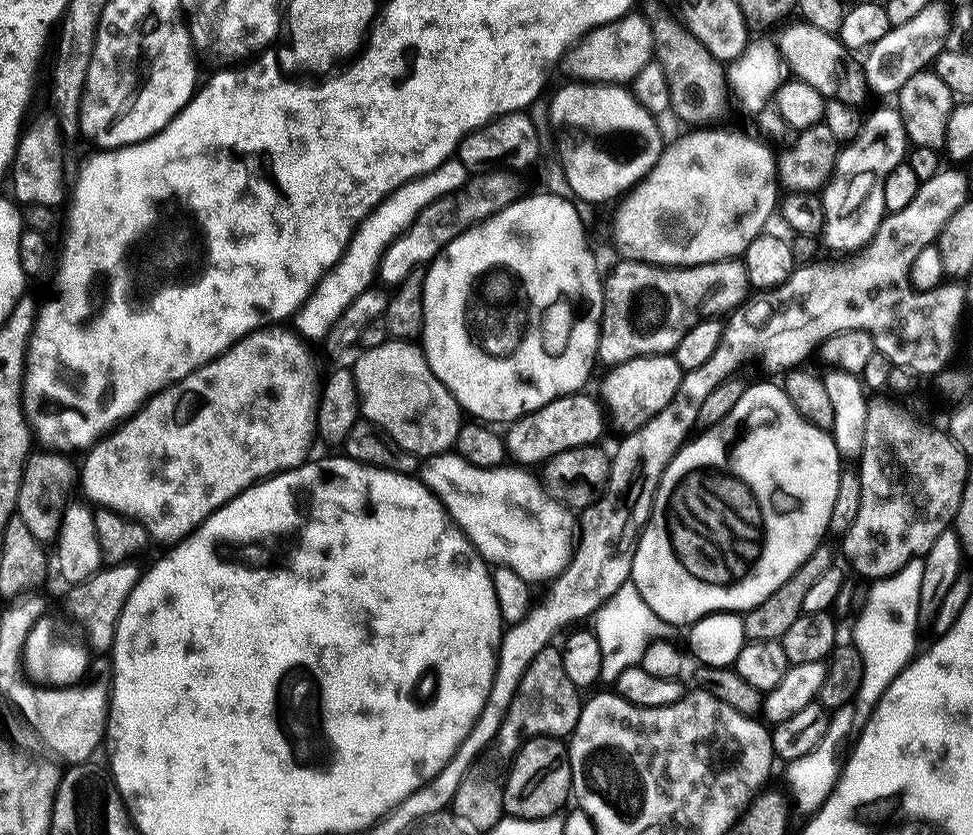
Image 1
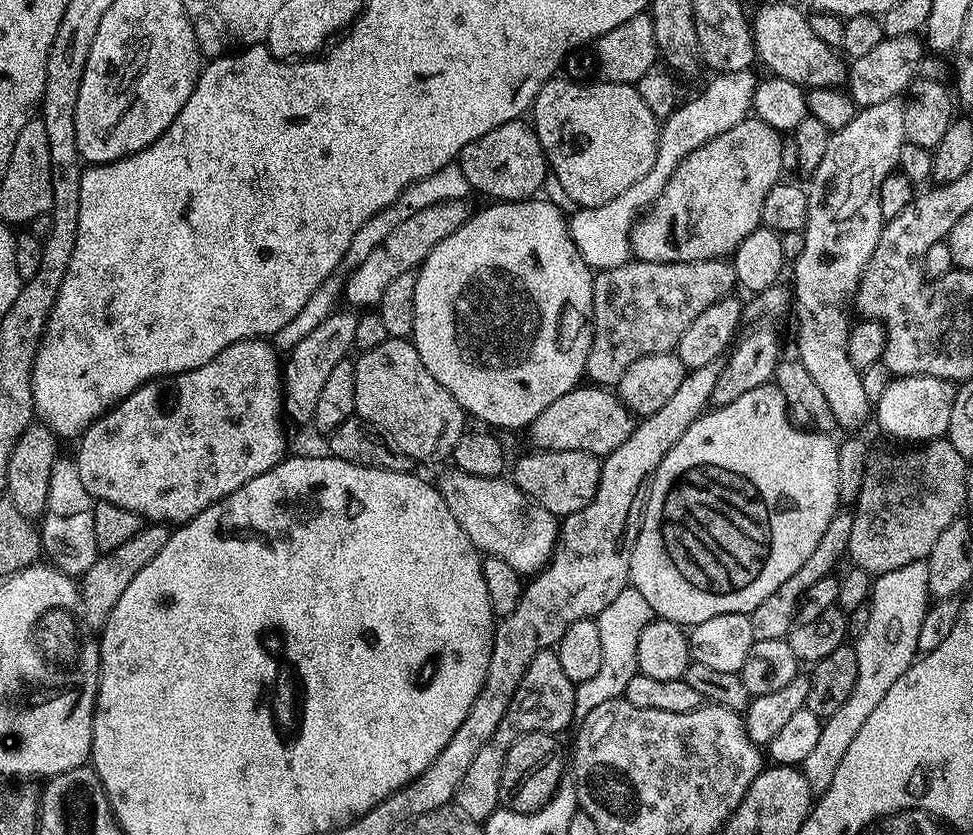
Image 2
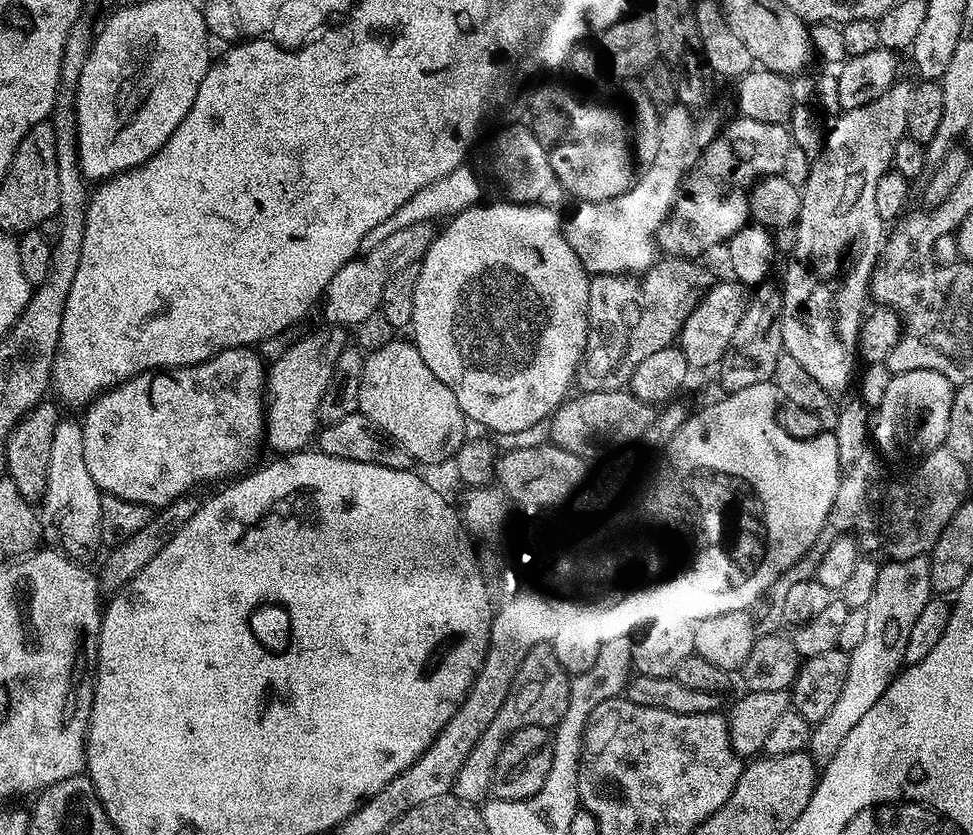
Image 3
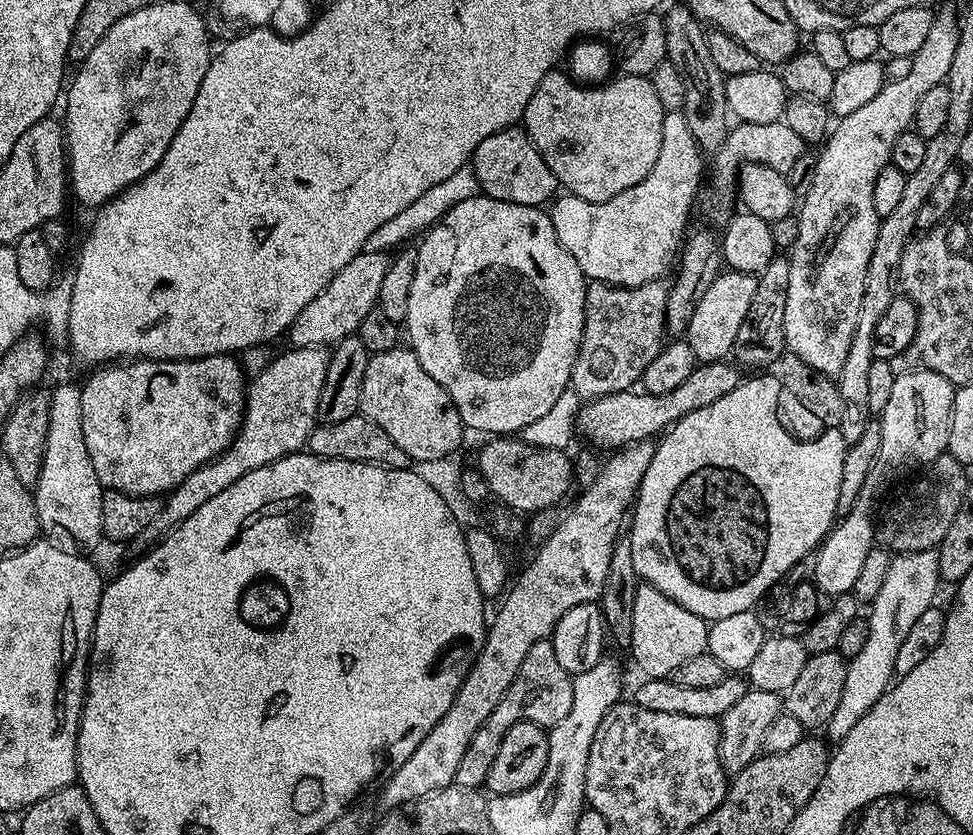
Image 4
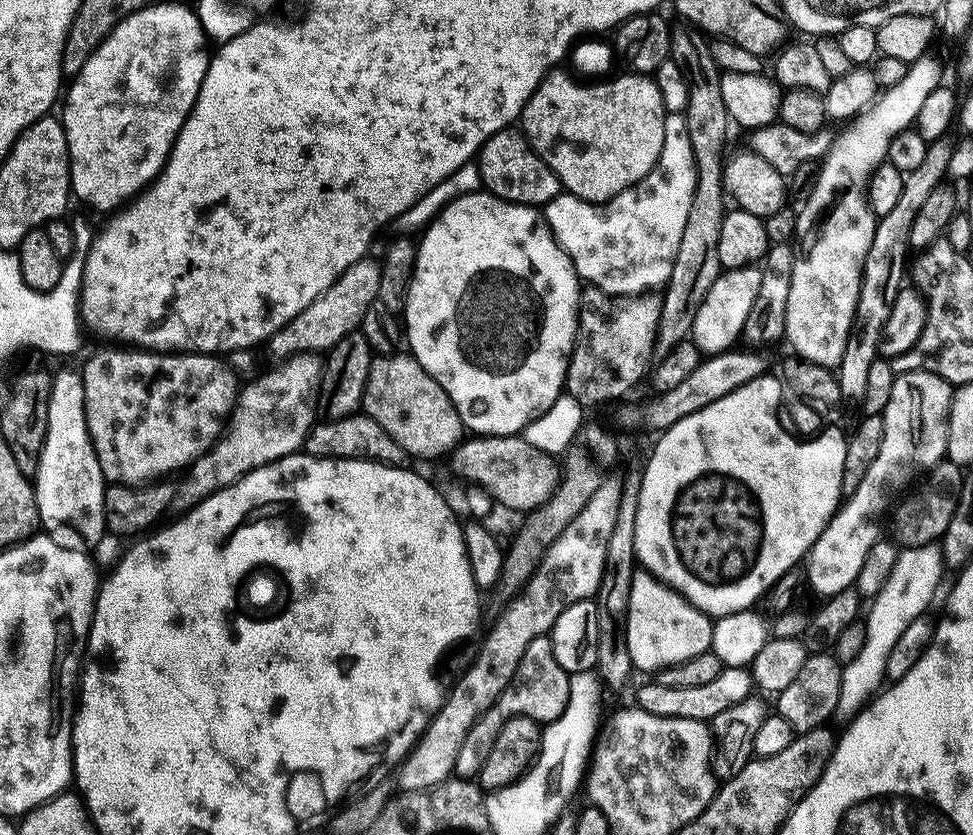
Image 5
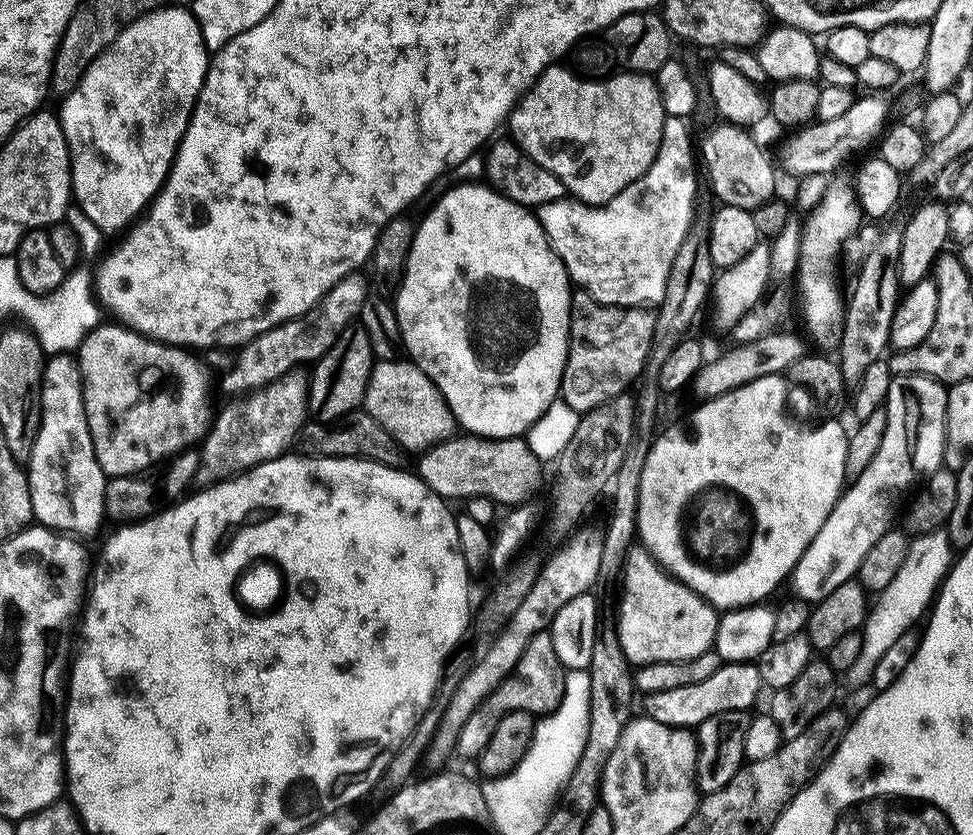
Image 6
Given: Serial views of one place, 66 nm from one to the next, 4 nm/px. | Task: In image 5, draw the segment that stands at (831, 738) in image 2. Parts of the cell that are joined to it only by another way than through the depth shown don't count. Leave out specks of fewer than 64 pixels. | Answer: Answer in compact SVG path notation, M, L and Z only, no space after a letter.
M939 543L923 544L913 548L904 548L901 551L898 562L894 566L894 574L890 574L886 586L882 586L882 590L871 601L872 609L868 612L868 625L864 628L864 645L857 650L856 657L849 664L843 665L842 690L838 694L838 706L836 707L837 717L855 716L873 696L877 695L878 689L885 683L884 671L886 670L886 658L890 658L890 650L894 650L898 637L905 632L906 626L910 626L910 622L914 622L919 616L923 616L929 611L927 608L931 606L932 599L935 598L936 591L940 588L940 575L943 572L946 572L946 565Z

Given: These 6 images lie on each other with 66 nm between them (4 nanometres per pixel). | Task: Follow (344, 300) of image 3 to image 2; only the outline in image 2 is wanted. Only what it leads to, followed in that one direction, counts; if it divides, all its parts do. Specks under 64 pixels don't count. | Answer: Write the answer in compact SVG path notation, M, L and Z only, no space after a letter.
M440 200L437 204L431 204L426 208L415 209L411 214L399 221L389 232L388 237L376 247L370 256L364 261L363 265L351 273L352 276L342 288L342 296L346 301L349 300L351 307L360 310L363 304L375 305L379 301L380 295L384 292L384 287L394 278L402 274L419 269L424 263L424 259L454 230L458 230L466 223L470 215L469 209L464 207L459 200Z

